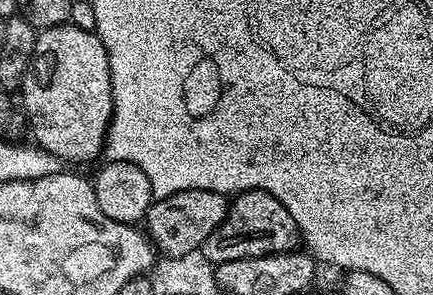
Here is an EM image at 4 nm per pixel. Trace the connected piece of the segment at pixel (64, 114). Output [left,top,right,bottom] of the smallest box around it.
[21,22,113,166]

